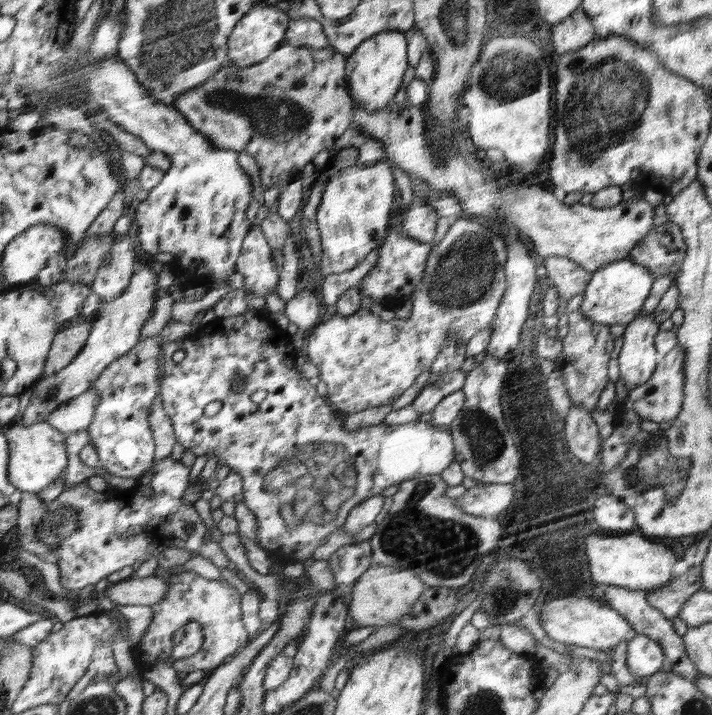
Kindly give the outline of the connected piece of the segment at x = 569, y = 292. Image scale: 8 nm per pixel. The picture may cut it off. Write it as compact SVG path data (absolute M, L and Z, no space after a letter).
M552 255L543 263L559 296L567 301L574 295L583 293L592 278L591 272L584 270L576 261L566 256Z

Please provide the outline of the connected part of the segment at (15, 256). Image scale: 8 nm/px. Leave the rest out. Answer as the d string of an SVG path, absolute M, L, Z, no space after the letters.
M33 226L10 243L4 255L6 287L38 279L49 265L50 256L62 252L66 234L52 226Z

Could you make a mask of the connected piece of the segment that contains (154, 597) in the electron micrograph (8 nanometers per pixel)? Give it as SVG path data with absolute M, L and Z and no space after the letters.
M133 575L114 583L112 587L105 589L101 596L120 604L150 606L164 599L166 589L166 581L156 576L138 578Z

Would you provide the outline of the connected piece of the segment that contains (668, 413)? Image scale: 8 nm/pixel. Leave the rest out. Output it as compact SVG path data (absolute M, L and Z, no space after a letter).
M676 345L674 349L666 353L666 356L659 357L660 364L656 372L645 384L629 389L629 395L624 401L624 406L632 412L636 412L641 419L652 420L652 422L672 422L684 407L685 398L685 365L686 349Z

